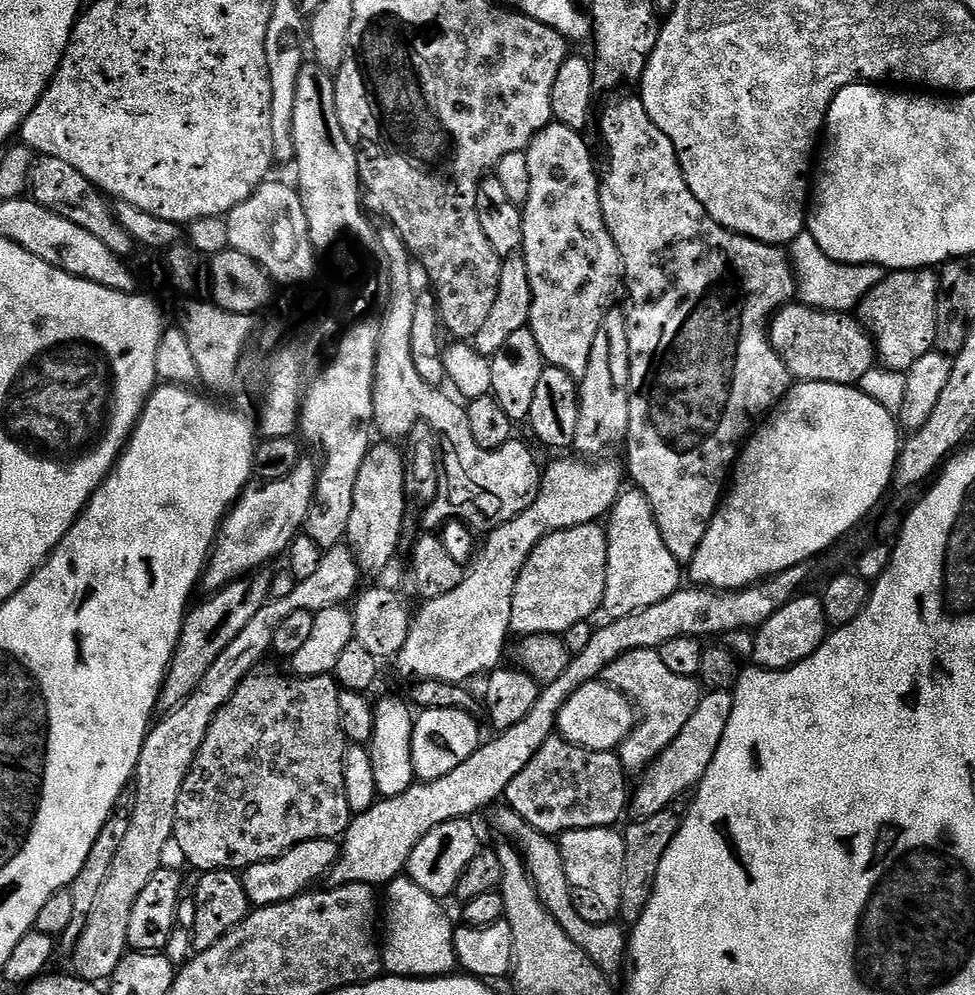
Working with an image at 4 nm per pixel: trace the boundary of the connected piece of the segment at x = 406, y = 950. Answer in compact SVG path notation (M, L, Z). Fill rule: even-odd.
M401 874L387 885L386 891L386 940L382 948L382 964L385 969L401 976L413 975L417 978L429 974L444 974L449 971L448 964L457 963L453 948L453 925L448 925L448 916L439 904L437 897L414 882L408 874Z

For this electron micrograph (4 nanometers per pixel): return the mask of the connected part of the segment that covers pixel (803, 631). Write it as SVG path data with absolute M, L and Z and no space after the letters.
M797 594L755 633L754 660L766 669L786 669L814 655L830 635L827 606L819 595Z

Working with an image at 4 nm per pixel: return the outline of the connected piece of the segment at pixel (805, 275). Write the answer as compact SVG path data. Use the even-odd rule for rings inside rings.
M801 234L791 241L790 256L794 261L794 271L798 281L798 296L812 309L834 313L851 313L852 307L859 305L868 292L878 282L878 275L871 263L846 264L833 260L824 252L824 247L815 235Z

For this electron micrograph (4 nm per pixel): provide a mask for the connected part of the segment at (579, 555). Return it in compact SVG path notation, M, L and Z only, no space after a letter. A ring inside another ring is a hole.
M597 522L595 524L575 524L573 528L563 528L562 530L558 530L557 532L551 532L549 536L546 537L539 546L536 547L534 551L530 554L530 558L526 562L526 566L522 570L522 574L520 575L519 580L516 581L516 597L514 598L514 602L512 603L512 627L513 629L519 630L521 628L524 631L524 634L563 634L565 630L567 630L570 626L574 626L578 622L582 622L583 620L591 621L593 617L595 617L596 612L602 605L605 603L604 595L610 592L610 573L608 571L608 529L605 527L603 523Z

